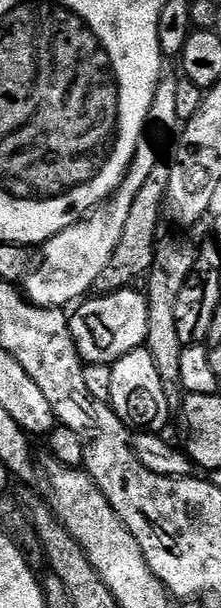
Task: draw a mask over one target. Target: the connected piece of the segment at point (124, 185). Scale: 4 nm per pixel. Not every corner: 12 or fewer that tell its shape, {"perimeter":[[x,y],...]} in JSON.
{"perimeter":[[159,80],[119,188],[42,244],[21,283],[67,309],[94,288],[125,233],[159,146],[181,123],[177,82]]}

